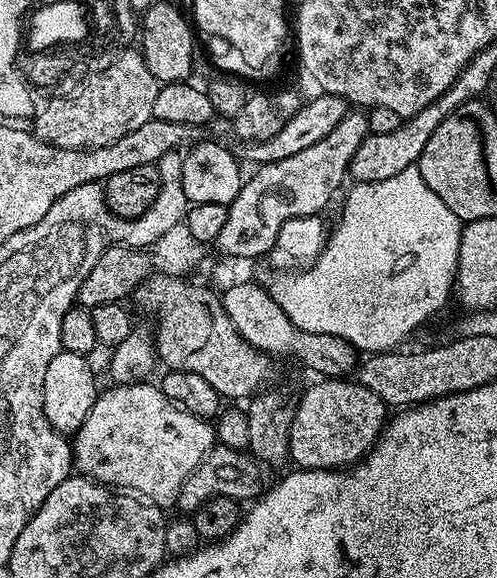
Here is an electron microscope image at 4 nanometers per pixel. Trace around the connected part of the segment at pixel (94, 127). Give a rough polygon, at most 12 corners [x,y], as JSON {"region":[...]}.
{"region":[[138,48],[69,97],[33,132],[62,149],[117,143],[153,117],[160,82]]}

